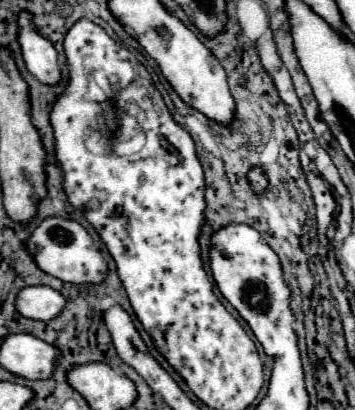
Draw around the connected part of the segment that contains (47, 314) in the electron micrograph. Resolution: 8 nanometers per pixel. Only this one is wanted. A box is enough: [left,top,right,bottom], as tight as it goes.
[16,286,64,322]

